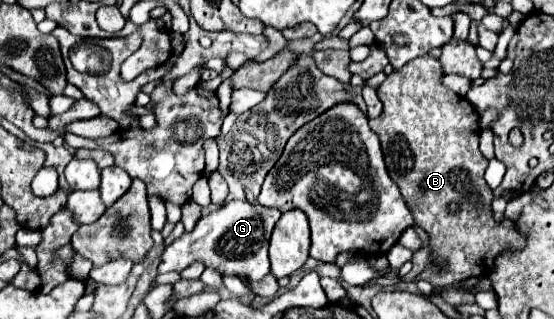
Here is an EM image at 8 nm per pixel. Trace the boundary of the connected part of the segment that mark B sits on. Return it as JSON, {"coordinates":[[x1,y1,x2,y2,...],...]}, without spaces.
{"coordinates":[[425,55,425,57,417,57,413,61,409,61,405,67,401,69,395,69,391,75,387,75,387,79,377,87,377,95,379,99,383,101,383,113,377,117,377,119,369,119,369,127,379,135,379,141,381,141,381,149,383,149,383,157,385,157,385,165,387,165,387,171,391,175,391,179,397,183,413,219,415,219,415,225,423,227,429,237,431,237,431,247,433,247,433,259,441,259,445,257,449,261,449,265,445,269,435,269,433,265,429,265,427,269,416,278,415,282,419,280,427,280,433,285,436,294,440,294,445,285,453,283,453,281,461,281,461,279,469,279,469,277,485,277,493,271,493,265,495,265,495,257,505,251,505,247,513,247,513,249,519,249,525,245,525,237,515,229,515,223,513,221,503,221,503,223,495,223,493,221,493,211,491,211,491,201,493,201,493,191,487,187,485,179,483,179,483,173,487,169,487,159,481,155,479,151,479,113,475,111,475,107,461,95,453,93,451,89,443,87,441,83,441,77,443,77,443,67,439,63,439,59,431,57,431,55]]}

